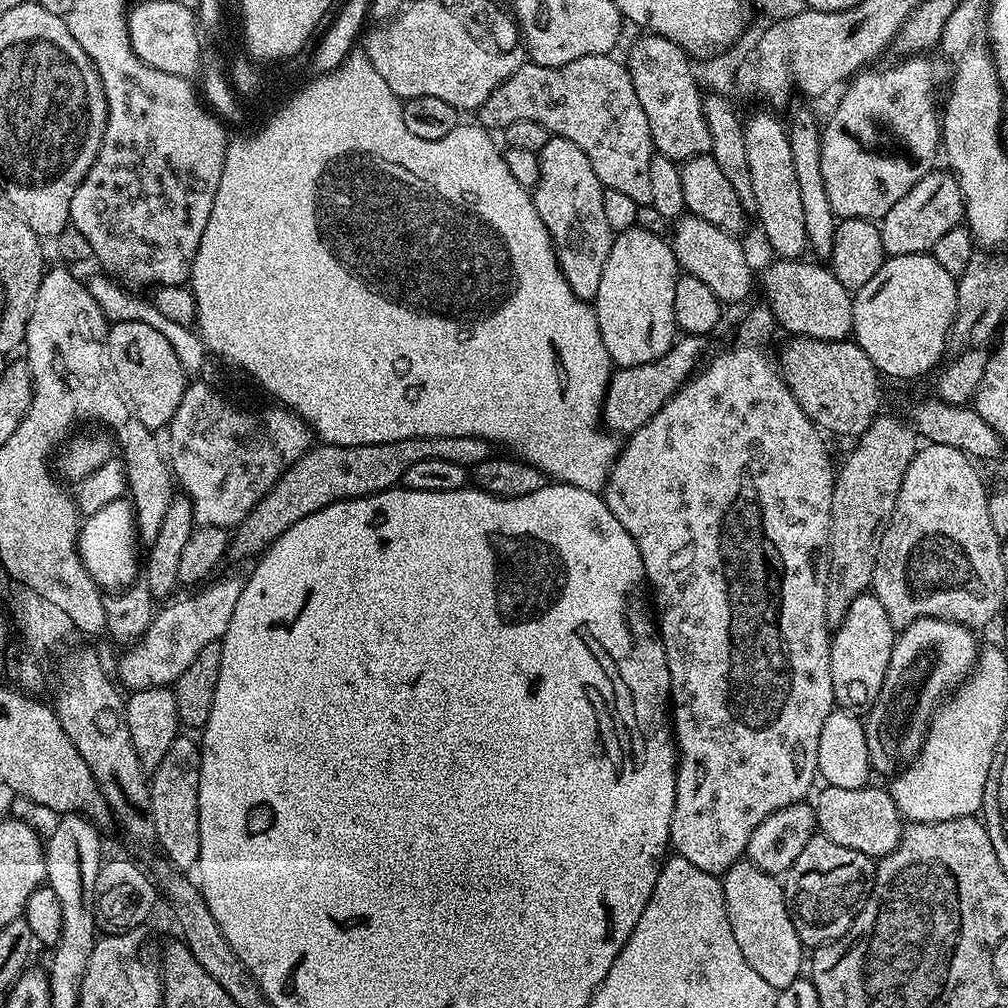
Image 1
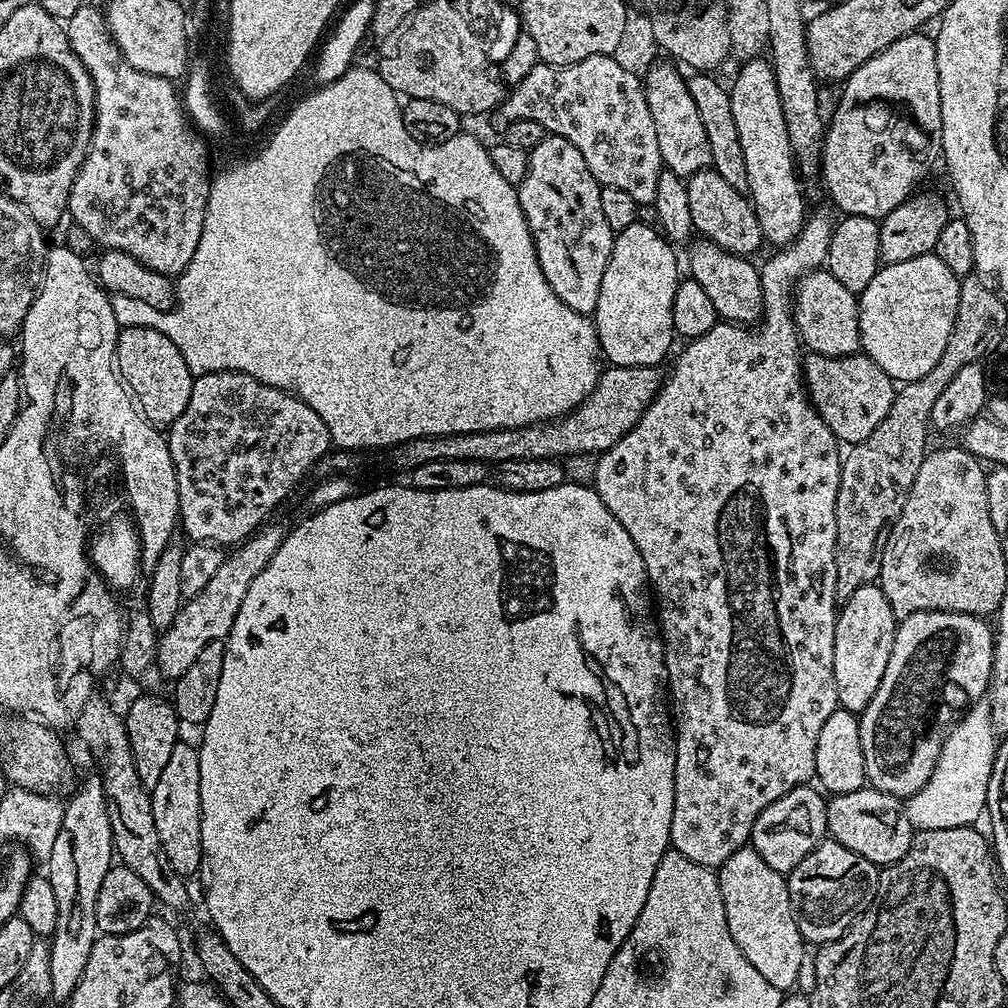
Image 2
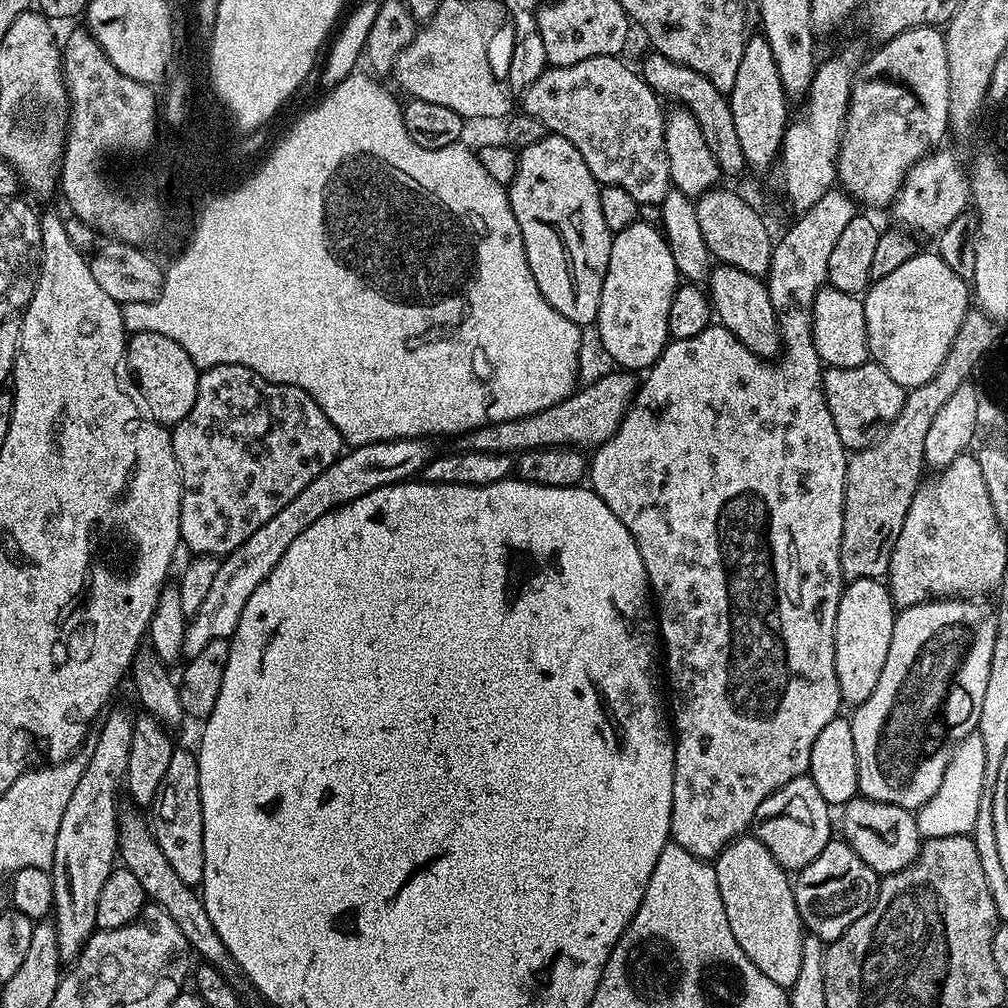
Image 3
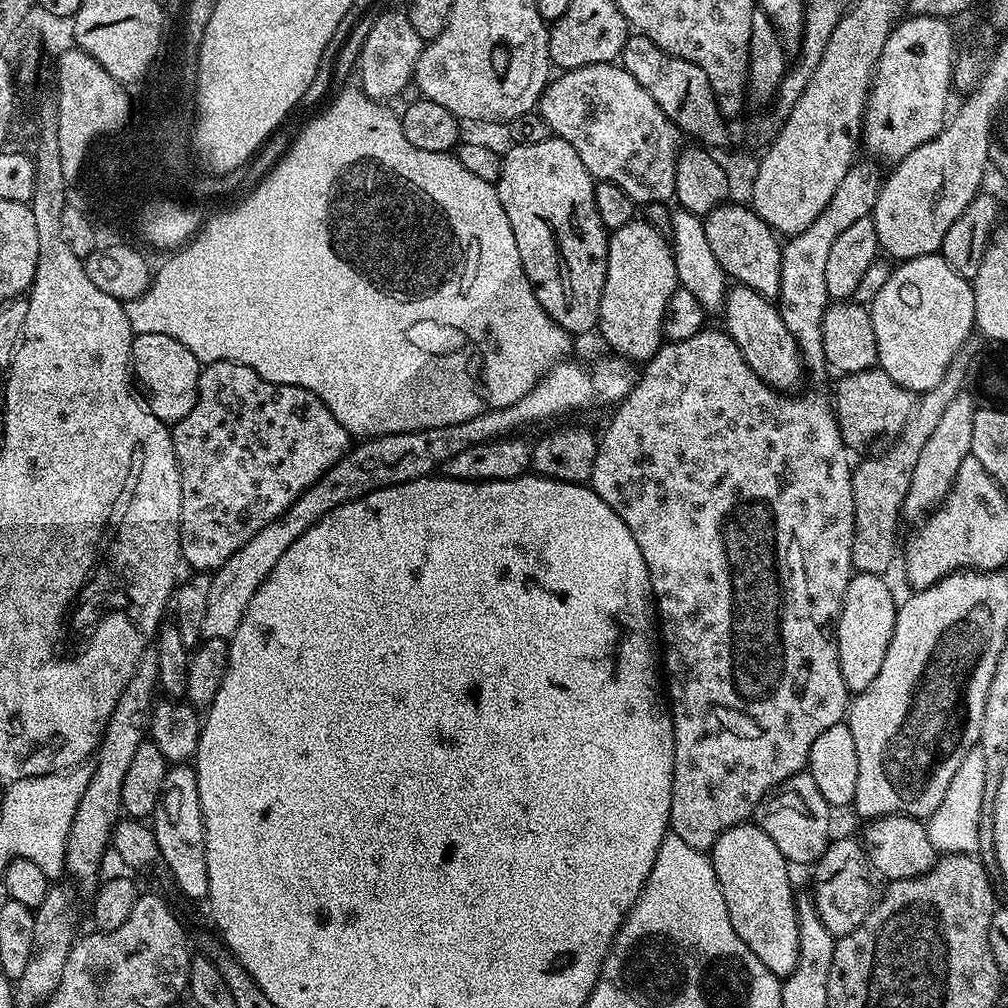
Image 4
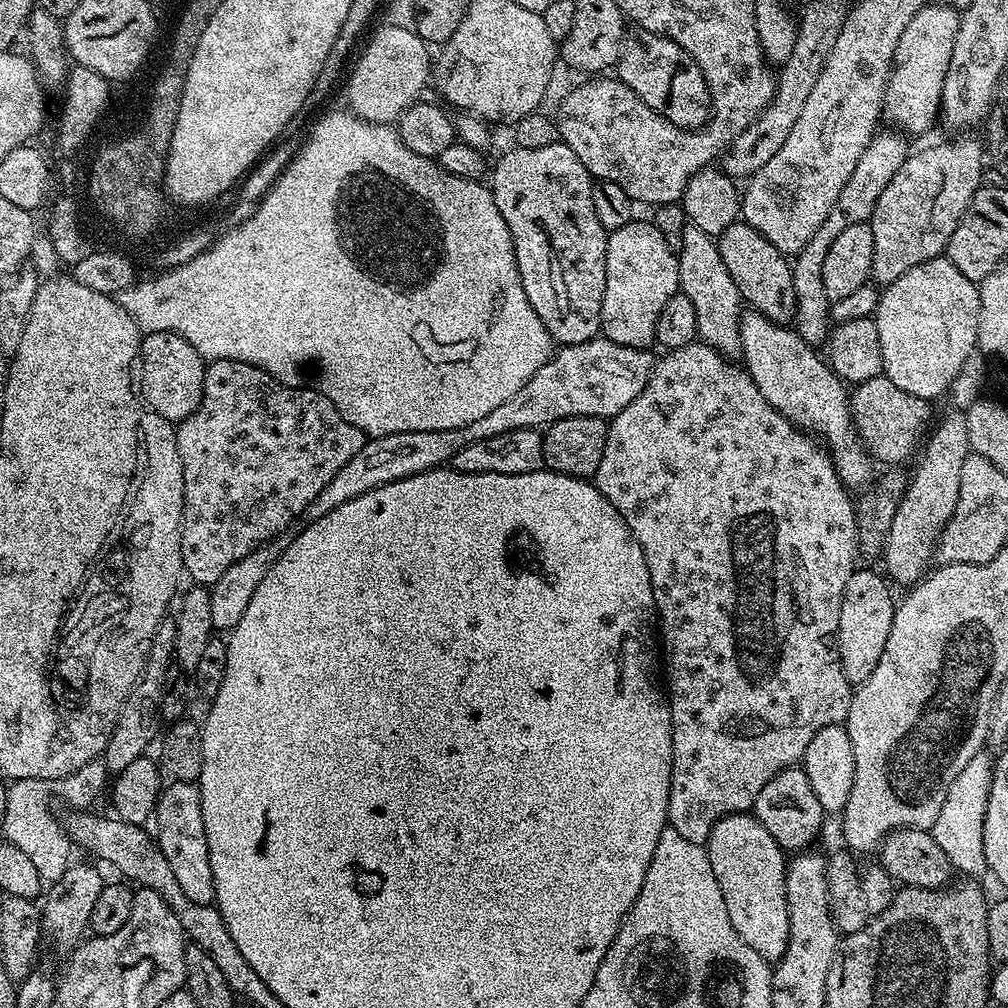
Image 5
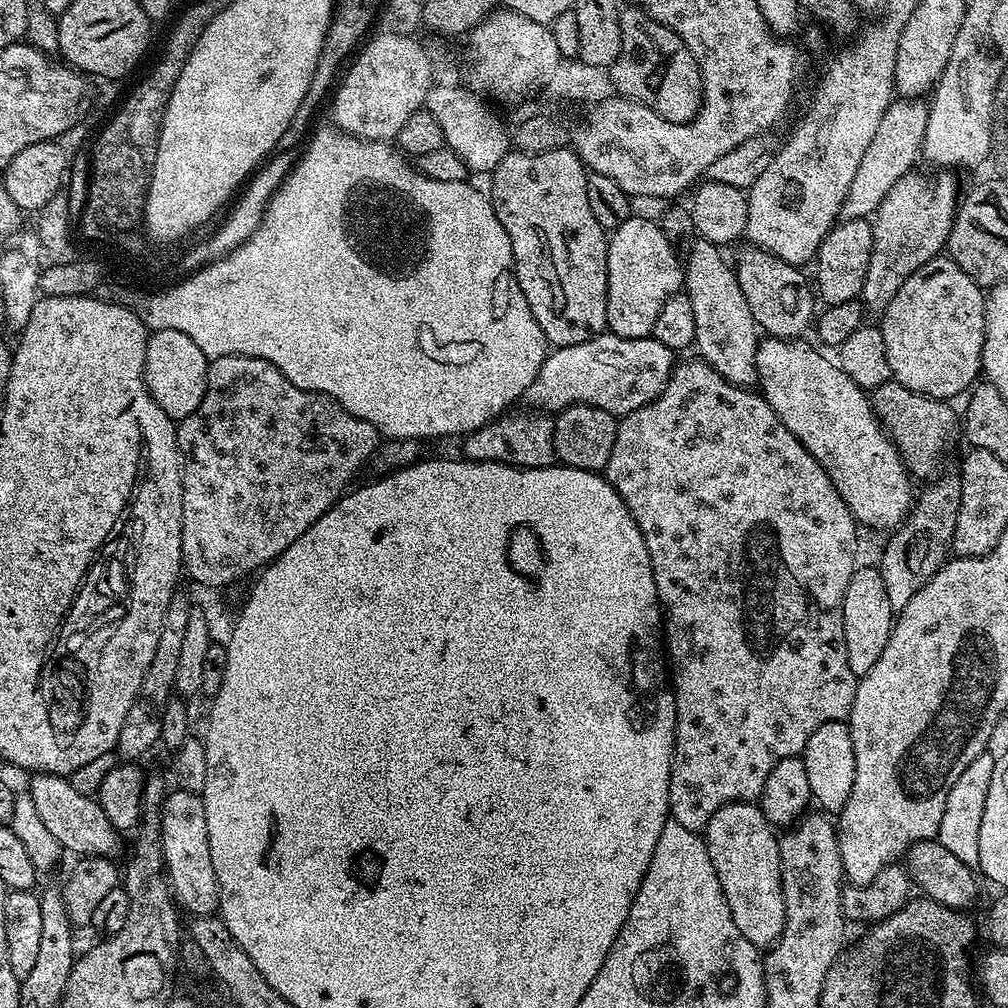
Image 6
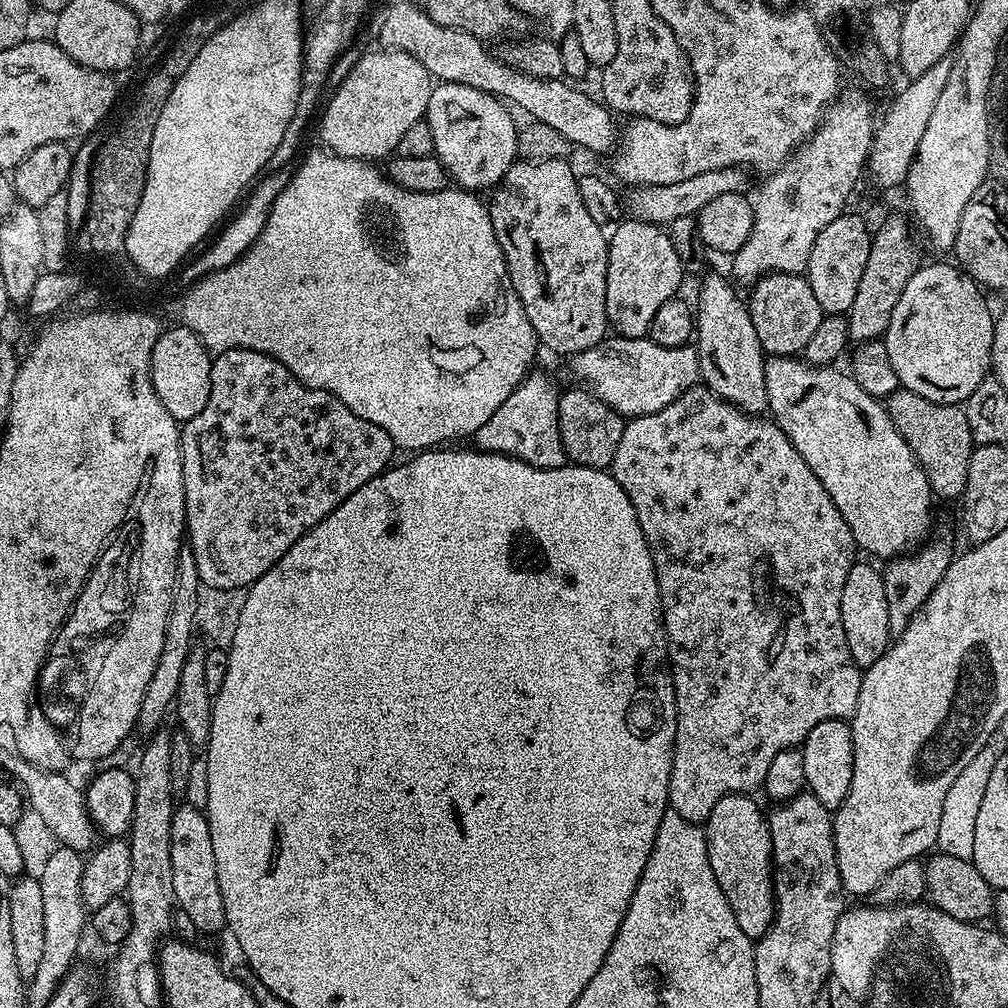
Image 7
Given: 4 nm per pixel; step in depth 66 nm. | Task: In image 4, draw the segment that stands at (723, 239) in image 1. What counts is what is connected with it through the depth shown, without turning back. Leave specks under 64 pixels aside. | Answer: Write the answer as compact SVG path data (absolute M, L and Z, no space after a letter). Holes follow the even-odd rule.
M743 286L729 287L724 297L723 316L723 327L728 336L738 346L742 358L746 358L750 370L754 370L762 382L785 394L799 389L796 387L800 384L800 375L803 377L806 372L800 348L796 345L794 334L786 330L779 307L769 297Z

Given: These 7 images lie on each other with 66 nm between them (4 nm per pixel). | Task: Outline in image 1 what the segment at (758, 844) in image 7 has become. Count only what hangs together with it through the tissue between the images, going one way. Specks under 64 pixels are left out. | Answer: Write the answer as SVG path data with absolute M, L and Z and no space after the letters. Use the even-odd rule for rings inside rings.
M746 858L723 873L722 883L730 930L734 930L734 939L738 941L738 950L742 950L742 958L746 958L746 962L750 962L756 973L765 982L770 982L774 989L785 988L790 986L790 982L801 979L800 967L806 964L806 948L800 943L798 930L794 930L783 883L777 877L758 870L758 866Z

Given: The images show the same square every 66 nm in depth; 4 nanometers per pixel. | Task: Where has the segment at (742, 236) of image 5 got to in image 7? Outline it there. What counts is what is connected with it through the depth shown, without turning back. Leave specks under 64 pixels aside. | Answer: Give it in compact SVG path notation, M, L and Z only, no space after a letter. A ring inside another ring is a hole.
M769 272L767 276L761 276L755 284L751 285L749 292L752 293L746 296L748 313L752 316L758 342L762 342L765 353L768 356L796 356L803 353L814 330L818 330L826 315L822 306L818 306L818 298L814 298L814 290L810 290L807 275L795 272Z

